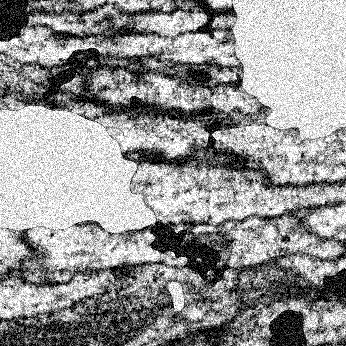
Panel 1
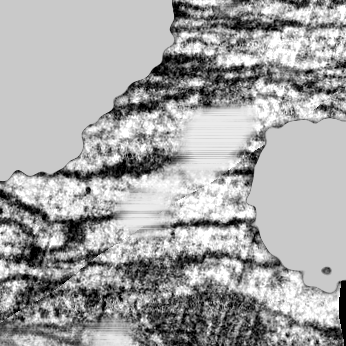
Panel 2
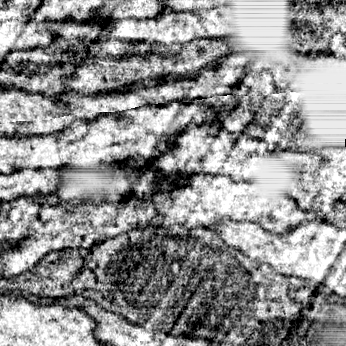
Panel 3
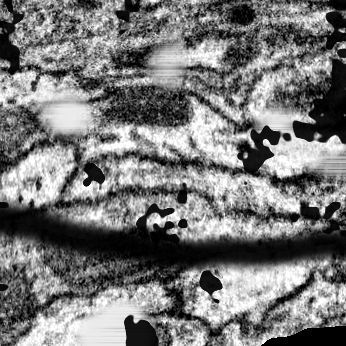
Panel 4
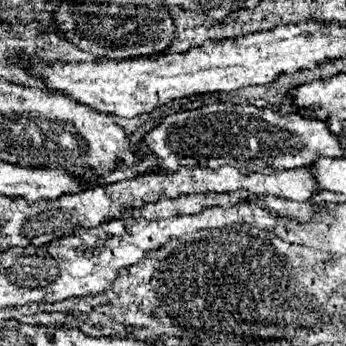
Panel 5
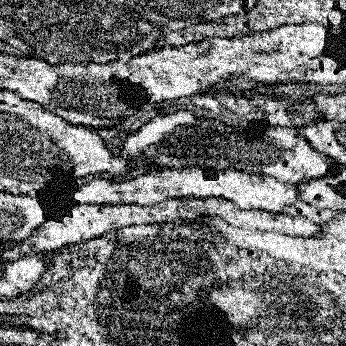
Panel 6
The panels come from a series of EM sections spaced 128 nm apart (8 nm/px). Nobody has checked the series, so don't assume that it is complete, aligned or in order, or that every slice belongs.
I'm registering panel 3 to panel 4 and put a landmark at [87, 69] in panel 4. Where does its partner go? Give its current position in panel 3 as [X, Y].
[232, 61]

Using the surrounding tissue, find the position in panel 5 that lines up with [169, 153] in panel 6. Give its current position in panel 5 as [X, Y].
[213, 146]

